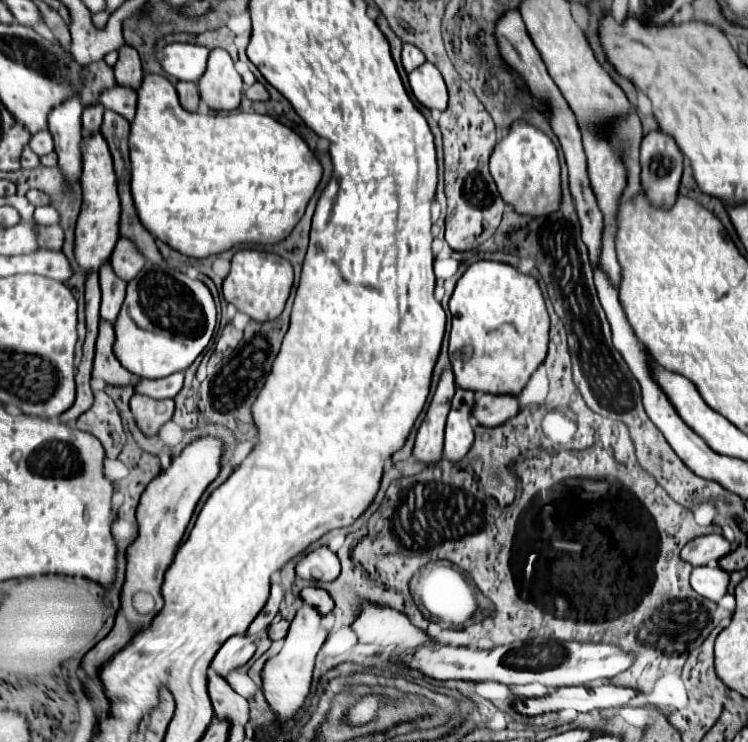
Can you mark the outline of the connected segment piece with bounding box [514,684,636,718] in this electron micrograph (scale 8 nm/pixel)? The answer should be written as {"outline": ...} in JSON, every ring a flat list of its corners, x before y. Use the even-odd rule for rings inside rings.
{"outline":[[592,684,592,686,574,686,574,688,556,688,550,694,524,698,514,702,514,710,524,716,538,716,546,712,560,712,560,710,576,710,576,712,590,712,590,710,606,710,614,706,626,706,630,698,636,696,636,690,616,688,612,684]]}

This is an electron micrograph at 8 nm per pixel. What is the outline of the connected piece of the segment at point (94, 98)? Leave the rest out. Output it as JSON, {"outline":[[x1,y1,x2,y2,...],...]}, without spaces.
{"outline":[[100,60,100,62,92,62,90,66,86,66,86,76,84,76,84,88,82,88,82,106,92,106,98,102,100,94,108,88,114,88,116,80,114,80,114,72,112,68]]}

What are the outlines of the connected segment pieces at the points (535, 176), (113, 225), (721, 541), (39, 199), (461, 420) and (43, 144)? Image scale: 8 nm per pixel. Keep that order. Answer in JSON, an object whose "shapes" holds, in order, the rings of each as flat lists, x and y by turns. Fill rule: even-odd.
{"shapes":[[[516,122,508,136,496,144,494,154,490,158,490,172,496,180,502,200,510,204,518,214,538,218,548,216,560,208,562,188,558,150,542,130,526,122]],[[92,134,92,138,84,138,84,170,82,170,82,192,84,192,84,202,82,210,78,216,76,224,76,244,74,244,74,254,78,264,86,270,98,270,112,254,120,232,118,232,118,220,120,220,120,200,118,200,118,190,116,190,116,174,112,166,112,156,108,150,108,144,104,142,102,134]],[[708,534,688,542,686,548,682,548,680,558,684,562,690,562,692,566,708,566,718,562,728,552,730,552,730,542,724,536]],[[30,190,26,196,28,196,28,200,34,206,48,206,48,204,52,204,52,196,46,194,46,192,42,192,42,190]],[[458,388,452,400,452,410,448,414,446,440,444,440,444,458,450,462,460,462,472,446,474,440,472,406,474,406,474,392]],[[42,130,38,134,34,134,28,142,28,146,32,148,32,152,36,152,38,156,44,156,44,154,50,154,54,150,54,140,50,136,48,130]]]}

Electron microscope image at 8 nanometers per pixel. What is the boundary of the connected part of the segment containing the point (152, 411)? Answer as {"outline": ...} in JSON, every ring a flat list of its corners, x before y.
{"outline":[[134,394,130,402,136,426,144,436,156,436,160,426,166,424,174,414,174,400,154,400,150,396]]}

